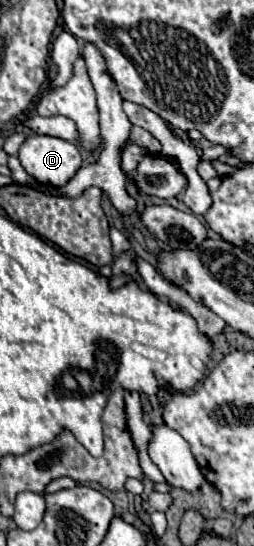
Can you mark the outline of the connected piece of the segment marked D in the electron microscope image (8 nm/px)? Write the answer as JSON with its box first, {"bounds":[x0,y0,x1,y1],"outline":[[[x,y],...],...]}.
{"bounds":[19,135,83,187],"outline":[[[49,135],[27,137],[19,149],[19,161],[33,179],[53,187],[65,185],[83,163],[75,143]]]}

